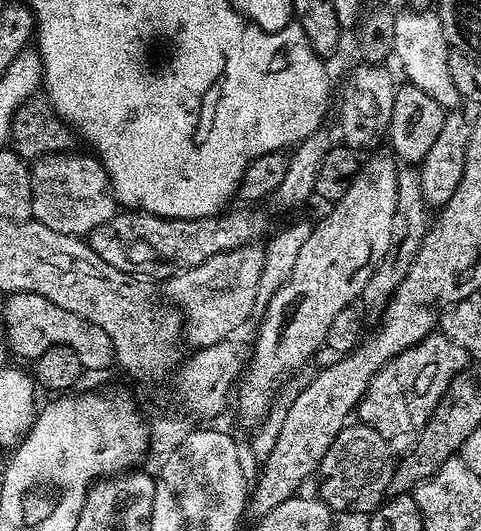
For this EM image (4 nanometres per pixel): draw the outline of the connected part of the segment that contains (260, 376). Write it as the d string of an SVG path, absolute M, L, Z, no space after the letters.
M386 155L375 156L360 167L349 190L328 207L327 217L312 227L289 278L262 309L263 321L255 345L250 345L247 367L237 381L239 412L245 419L259 422L266 417L279 383L326 345L333 318L362 297L369 274L387 253L393 234L399 168L396 157Z

